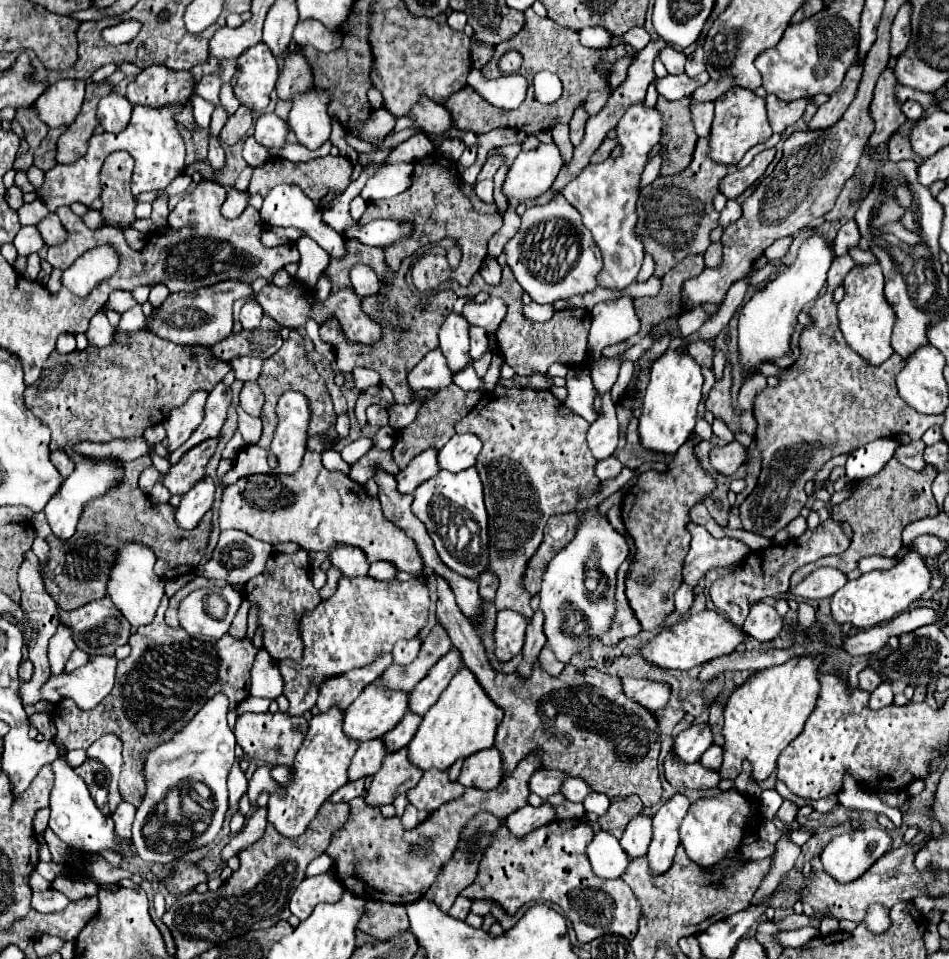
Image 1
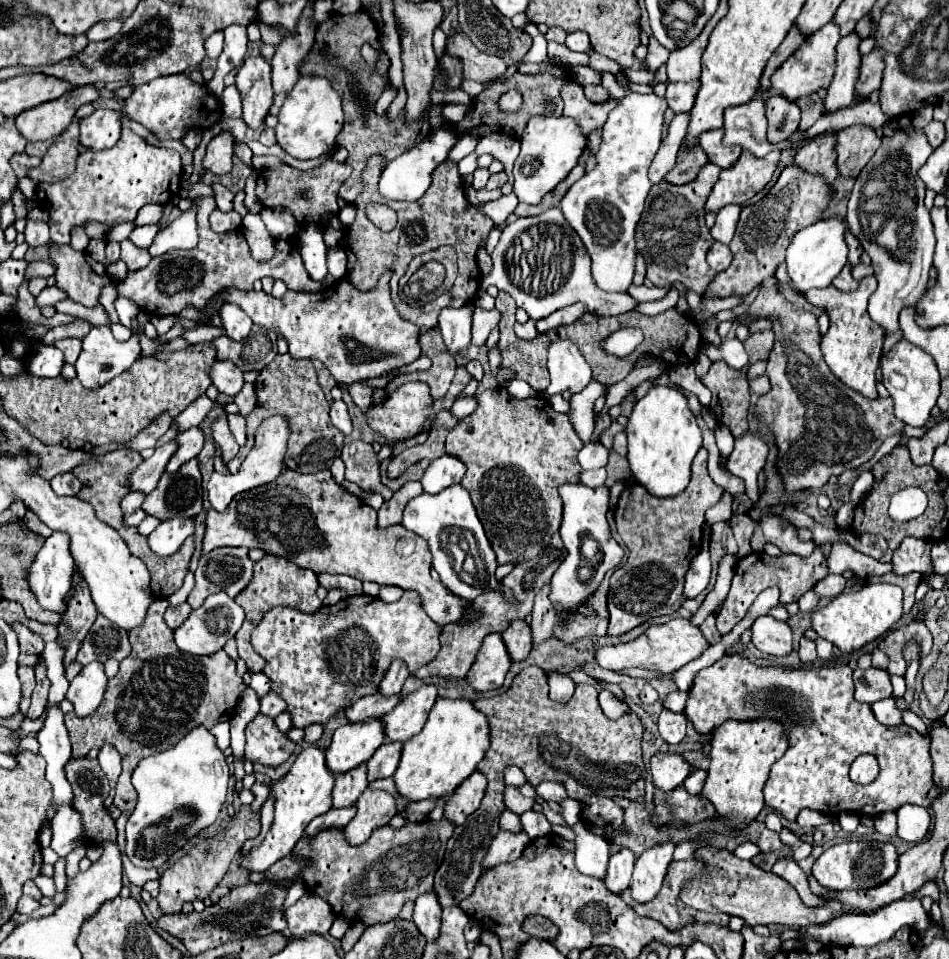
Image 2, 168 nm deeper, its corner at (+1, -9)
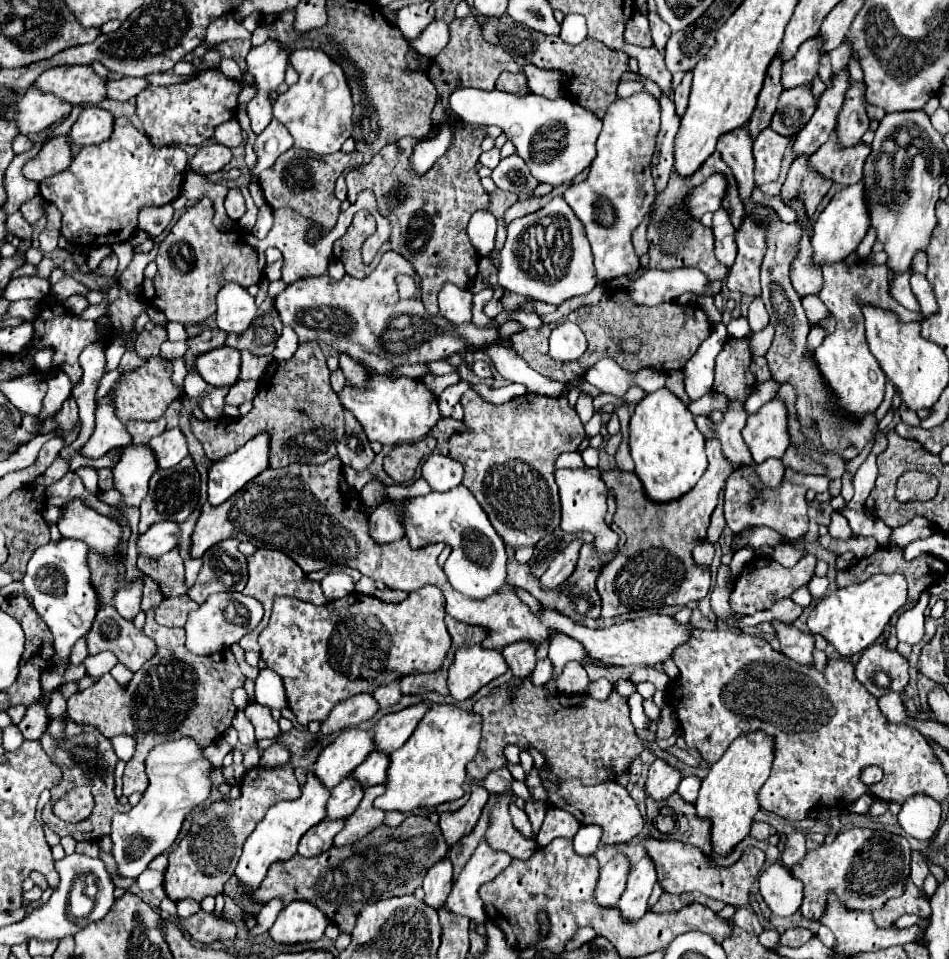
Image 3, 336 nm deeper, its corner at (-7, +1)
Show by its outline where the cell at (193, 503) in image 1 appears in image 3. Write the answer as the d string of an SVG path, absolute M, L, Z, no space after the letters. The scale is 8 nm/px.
M154 523L144 535L138 537L136 549L138 555L146 555L150 559L158 559L170 549L174 549L178 541L178 525L176 523Z

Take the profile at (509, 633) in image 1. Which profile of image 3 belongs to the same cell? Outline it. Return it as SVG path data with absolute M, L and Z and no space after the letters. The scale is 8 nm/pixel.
M480 645L462 647L448 669L448 689L456 701L472 697L480 687L504 675L508 665L500 651L484 651Z

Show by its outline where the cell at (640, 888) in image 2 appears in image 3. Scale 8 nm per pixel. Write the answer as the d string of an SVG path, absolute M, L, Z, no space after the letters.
M640 859L628 875L626 889L618 901L618 911L626 921L638 921L646 913L646 903L656 885L656 869L652 869L652 859Z

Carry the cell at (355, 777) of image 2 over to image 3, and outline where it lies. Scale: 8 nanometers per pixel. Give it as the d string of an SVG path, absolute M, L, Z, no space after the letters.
M350 775L332 789L332 795L326 803L326 819L346 819L360 803L362 787Z

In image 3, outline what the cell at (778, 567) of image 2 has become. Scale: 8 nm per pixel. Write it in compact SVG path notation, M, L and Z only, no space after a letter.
M810 553L806 557L802 557L792 569L782 567L780 563L776 563L772 559L754 559L742 571L734 591L730 593L730 607L736 613L744 613L744 615L752 615L756 611L764 611L764 609L772 607L772 603L776 603L778 599L790 597L798 587L806 585L814 577L814 565L816 565L816 557L810 555Z

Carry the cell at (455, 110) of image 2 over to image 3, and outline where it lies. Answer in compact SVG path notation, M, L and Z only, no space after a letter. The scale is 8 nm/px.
M456 89L450 97L452 111L468 123L498 125L514 143L516 153L526 161L530 173L540 183L564 185L582 173L596 157L596 139L602 131L602 121L576 101L566 97L548 99L528 93L524 97L500 91Z

